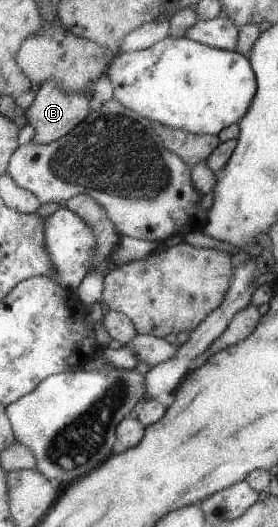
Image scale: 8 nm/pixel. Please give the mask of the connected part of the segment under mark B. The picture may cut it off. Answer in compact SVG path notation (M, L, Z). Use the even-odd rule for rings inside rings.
M53 81L42 83L31 104L25 110L27 124L31 125L34 131L30 141L33 143L51 143L51 141L62 138L63 135L73 130L78 123L81 123L86 118L87 113L90 113L89 103L83 94L81 91L79 93L67 93L67 91L63 91L63 87L59 87Z

